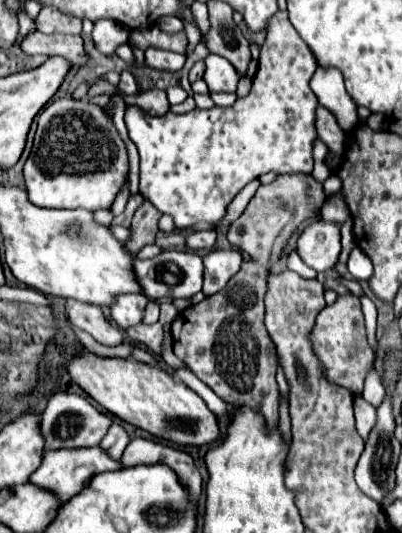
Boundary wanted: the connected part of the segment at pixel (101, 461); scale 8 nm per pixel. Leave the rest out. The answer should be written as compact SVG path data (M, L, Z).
M89 447L89 449L57 449L57 451L45 451L41 467L31 475L29 481L35 483L35 485L39 485L39 487L45 487L45 489L57 493L61 497L61 501L67 503L71 497L75 497L77 493L81 493L97 473L117 471L117 469L123 469L121 461L111 459L101 447Z

